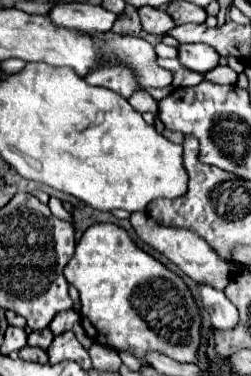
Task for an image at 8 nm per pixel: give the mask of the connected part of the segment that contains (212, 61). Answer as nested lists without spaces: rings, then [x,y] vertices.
[[[180,44],[178,46],[178,60],[188,70],[206,74],[208,70],[218,66],[218,52],[206,44]]]

